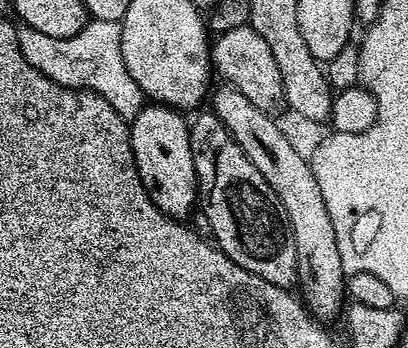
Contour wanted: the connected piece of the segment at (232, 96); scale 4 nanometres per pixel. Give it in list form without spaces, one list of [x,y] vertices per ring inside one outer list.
[[[226,84],[220,87],[216,94],[214,91],[210,95],[210,109],[216,118],[223,121],[223,127],[251,161],[253,168],[265,176],[265,184],[273,188],[277,200],[281,200],[281,208],[285,208],[297,248],[298,285],[303,286],[302,297],[308,311],[319,320],[331,318],[345,306],[345,271],[341,252],[337,252],[337,232],[333,232],[333,220],[329,220],[311,163],[301,156],[301,152],[295,151],[289,140],[285,140],[285,132],[281,132],[278,121],[268,111],[257,108],[257,104],[241,96],[237,88]]]

